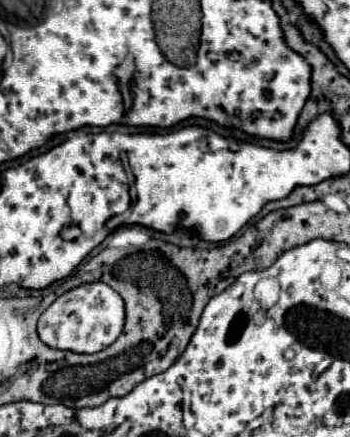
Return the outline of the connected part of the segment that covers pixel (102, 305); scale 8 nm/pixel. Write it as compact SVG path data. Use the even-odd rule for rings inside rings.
M85 283L53 301L39 317L37 331L45 345L53 349L69 349L75 353L97 353L109 347L121 333L125 323L123 299L105 283Z

